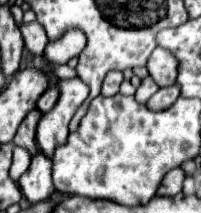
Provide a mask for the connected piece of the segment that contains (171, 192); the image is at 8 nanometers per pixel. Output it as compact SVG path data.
M176 168L168 172L158 188L158 196L176 196L182 192L182 182L184 182L184 170Z

